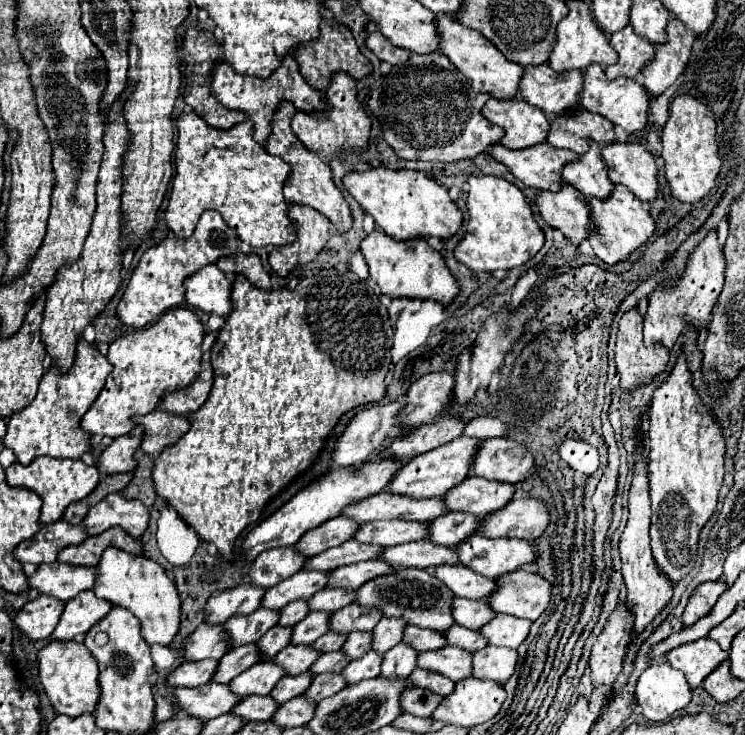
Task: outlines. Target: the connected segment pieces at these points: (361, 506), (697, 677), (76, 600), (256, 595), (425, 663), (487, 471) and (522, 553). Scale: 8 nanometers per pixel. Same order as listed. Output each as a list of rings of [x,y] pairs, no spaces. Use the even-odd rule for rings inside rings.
[[[385,491],[377,493],[377,497],[367,497],[359,503],[353,503],[343,511],[343,515],[355,519],[357,523],[371,523],[377,519],[433,521],[433,517],[441,517],[445,513],[449,513],[449,509],[439,497],[411,499]]]
[[[705,637],[693,643],[685,643],[667,653],[667,661],[671,667],[685,673],[689,685],[699,687],[713,669],[717,669],[723,661],[727,661],[727,653],[717,645],[717,641]]]
[[[83,591],[65,603],[65,611],[59,619],[53,639],[73,639],[75,635],[85,635],[97,621],[101,621],[113,605],[95,597],[93,591]]]
[[[237,585],[235,589],[217,591],[215,595],[211,595],[211,599],[207,601],[207,607],[205,607],[207,623],[225,623],[233,615],[249,615],[261,605],[263,595],[265,595],[265,589],[257,589],[257,585]]]
[[[447,645],[439,651],[419,653],[417,665],[421,669],[437,671],[453,681],[463,681],[463,679],[473,675],[473,653]]]
[[[485,439],[473,459],[473,473],[491,481],[521,483],[531,477],[535,467],[533,455],[523,443],[513,439]]]
[[[481,535],[469,537],[469,541],[457,547],[461,565],[473,571],[497,579],[537,559],[537,549],[525,539],[489,539]]]

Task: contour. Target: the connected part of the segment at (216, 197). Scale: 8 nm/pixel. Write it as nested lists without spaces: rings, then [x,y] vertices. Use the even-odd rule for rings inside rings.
[[[185,113],[177,119],[175,179],[165,221],[177,237],[187,239],[193,235],[199,217],[213,209],[251,247],[289,245],[295,241],[295,227],[287,215],[289,203],[283,197],[283,183],[289,173],[291,169],[281,157],[269,155],[253,139],[251,119],[221,131],[209,127],[197,113]]]

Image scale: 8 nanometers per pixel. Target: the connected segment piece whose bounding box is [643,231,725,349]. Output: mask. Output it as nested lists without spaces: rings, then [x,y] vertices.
[[[709,231],[707,239],[689,257],[683,279],[675,287],[657,289],[651,295],[649,309],[643,319],[645,345],[649,347],[655,343],[661,343],[661,345],[667,345],[667,349],[671,349],[687,325],[693,327],[695,331],[709,329],[711,309],[713,309],[713,305],[721,293],[721,287],[723,287],[723,273],[725,273],[725,257],[717,245],[717,233]]]

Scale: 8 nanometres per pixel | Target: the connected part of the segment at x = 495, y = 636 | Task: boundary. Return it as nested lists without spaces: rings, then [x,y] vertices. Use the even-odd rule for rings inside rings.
[[[497,615],[479,633],[483,637],[487,637],[491,645],[517,649],[529,635],[529,627],[531,627],[531,621],[523,621],[523,619],[511,617],[511,615]]]

